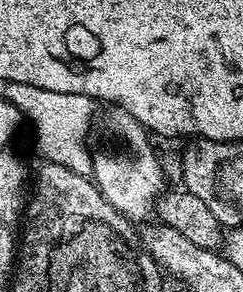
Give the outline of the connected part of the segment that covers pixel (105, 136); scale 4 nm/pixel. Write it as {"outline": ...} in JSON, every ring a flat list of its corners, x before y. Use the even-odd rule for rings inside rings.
{"outline":[[121,110,106,111,110,112,101,113,92,132,92,179,102,191,102,197,116,211,134,218,148,214,150,216,152,202,156,201,167,187,162,164,158,161,158,152,154,149,155,141,146,127,136,122,136,118,132,118,132,114]]}

